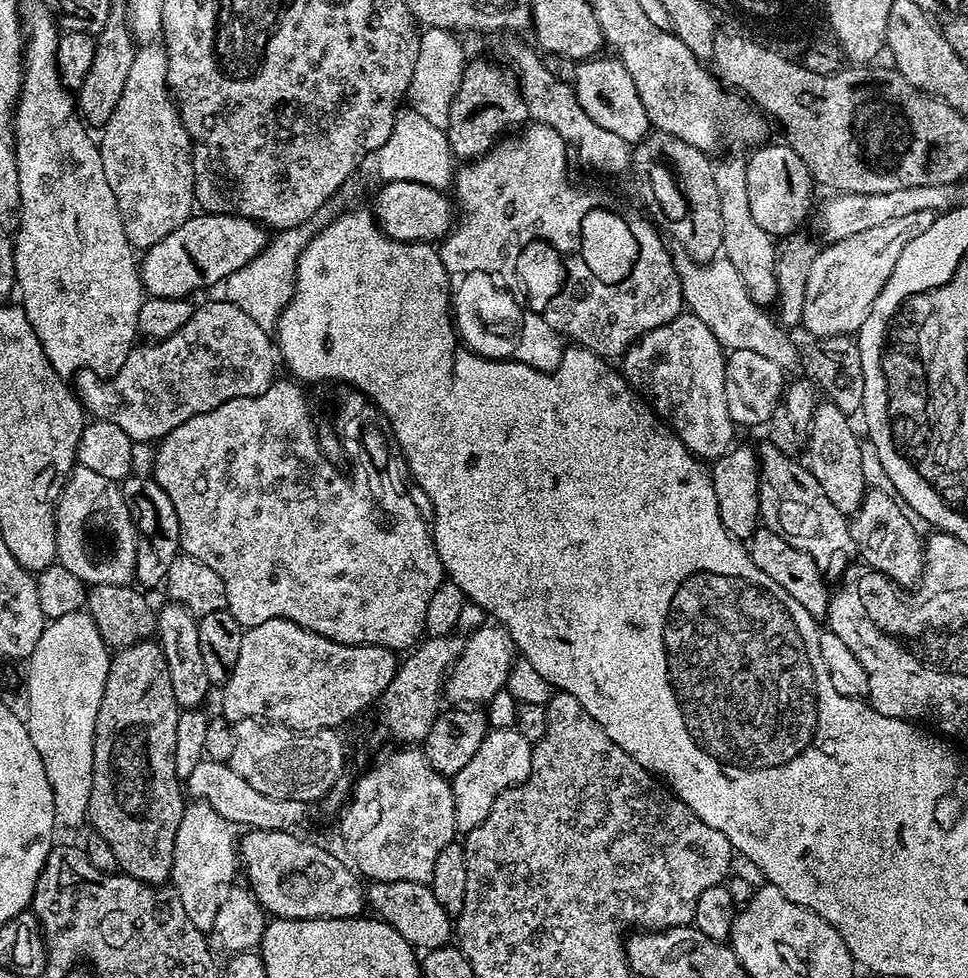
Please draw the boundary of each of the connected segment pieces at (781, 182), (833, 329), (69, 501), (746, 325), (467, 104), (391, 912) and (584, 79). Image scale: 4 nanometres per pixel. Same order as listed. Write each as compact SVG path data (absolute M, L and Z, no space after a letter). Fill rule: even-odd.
M765 142L755 149L752 157L747 157L744 169L746 170L746 190L750 197L750 210L754 213L754 222L766 234L773 238L788 238L804 224L808 211L812 208L812 188L814 181L808 173L806 162L798 158L792 145L787 142L772 144Z
M918 210L914 214L906 214L902 218L890 218L890 222L882 222L882 226L873 226L870 230L862 230L860 234L850 234L850 238L833 240L817 251L814 262L810 266L810 278L806 278L806 302L802 308L802 328L809 332L809 337L852 336L859 333L862 322L870 318L870 310L874 306L874 298L886 286L890 274L894 270L894 262L902 255L902 250L918 238L930 226L934 226L937 213L930 210Z
M76 465L64 485L56 505L55 550L56 561L86 586L131 585L136 578L136 564L140 555L139 532L130 515L121 485L112 479ZM102 515L113 540L114 558L94 560L88 546L86 528L92 516Z
M719 256L705 263L708 270L708 290L690 290L688 284L680 284L687 309L705 322L720 344L729 351L751 350L778 364L779 368L790 376L805 371L806 364L803 353L787 332L773 317L772 319L761 305L750 298L741 274L731 265L730 260Z
M469 59L465 63L458 94L450 106L446 129L453 157L471 162L485 153L491 153L497 147L496 139L511 124L520 124L529 119L527 104L521 96L521 85L513 74L511 67L504 69L492 60Z
M373 880L366 888L366 904L369 909L373 908L375 915L386 921L406 942L410 942L413 948L417 950L427 950L429 948L443 948L453 939L454 920L449 916L446 910L442 910L438 898L434 898L431 887L428 884L419 884L418 882L382 882Z
M611 55L603 56L591 60L581 60L577 63L574 89L578 105L582 106L582 110L598 126L618 135L629 146L635 146L649 135L652 128L650 118L646 114L646 106L642 106L642 98L638 98L634 78L630 78L626 66L622 66L622 62L618 58L613 58Z

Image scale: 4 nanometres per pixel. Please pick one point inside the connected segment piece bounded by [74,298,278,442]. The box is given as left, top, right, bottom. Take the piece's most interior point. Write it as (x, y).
(221, 354)

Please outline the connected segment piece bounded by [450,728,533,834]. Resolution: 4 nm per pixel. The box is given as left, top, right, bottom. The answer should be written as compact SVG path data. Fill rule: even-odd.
M515 728L506 730L491 729L488 736L478 746L478 754L458 770L456 776L451 777L450 783L454 794L454 816L457 829L461 833L472 832L486 822L494 802L507 788L513 788L516 784L523 784L528 779L532 769L532 746L522 738L522 734Z

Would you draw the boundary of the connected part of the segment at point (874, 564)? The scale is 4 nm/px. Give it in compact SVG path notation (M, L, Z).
M871 489L849 525L861 561L864 560L871 571L880 572L909 590L915 588L924 575L924 542L911 519L891 493Z

